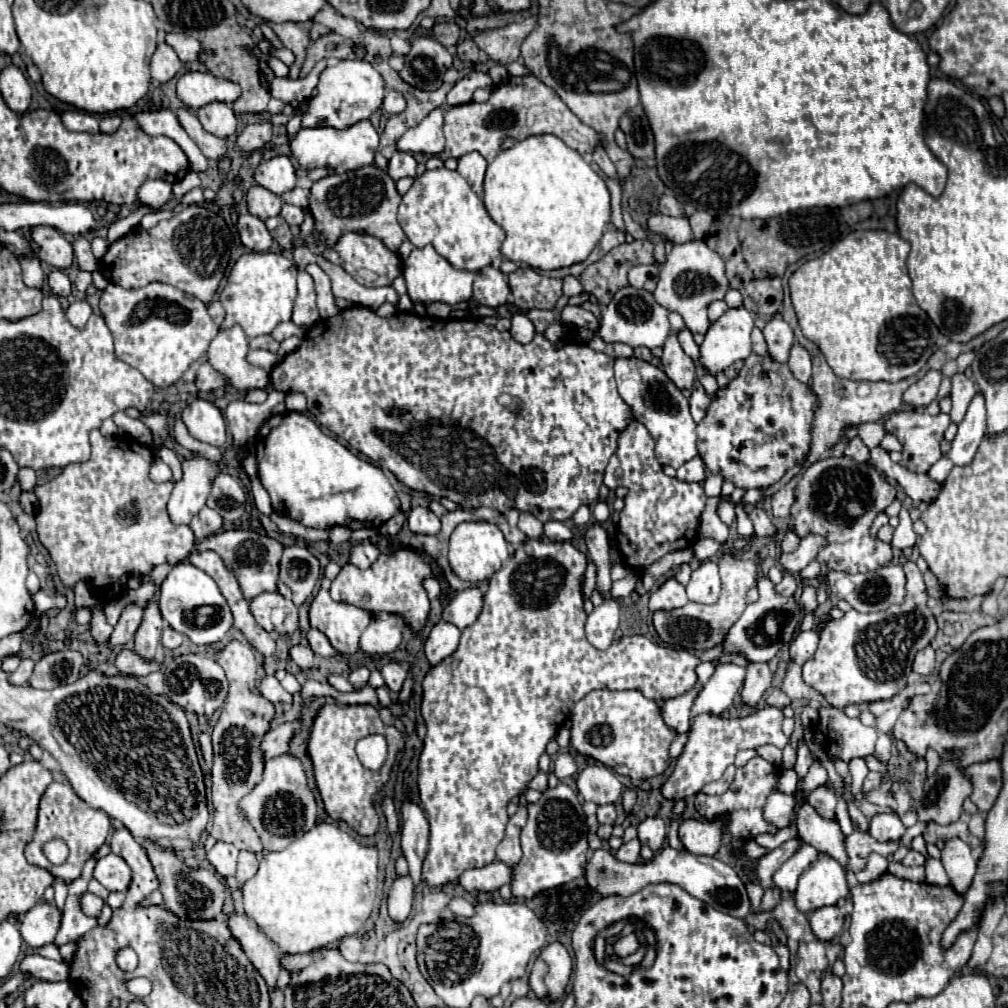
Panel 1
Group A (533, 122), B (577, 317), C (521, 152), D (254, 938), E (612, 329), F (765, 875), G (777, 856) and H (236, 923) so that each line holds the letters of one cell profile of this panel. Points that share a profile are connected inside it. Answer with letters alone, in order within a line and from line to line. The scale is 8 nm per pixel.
A
B
C
D H
E
F G

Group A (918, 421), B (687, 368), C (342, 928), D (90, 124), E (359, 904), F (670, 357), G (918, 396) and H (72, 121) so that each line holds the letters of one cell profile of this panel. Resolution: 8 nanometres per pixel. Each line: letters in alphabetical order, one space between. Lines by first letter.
A
B F
C E
D H
G

